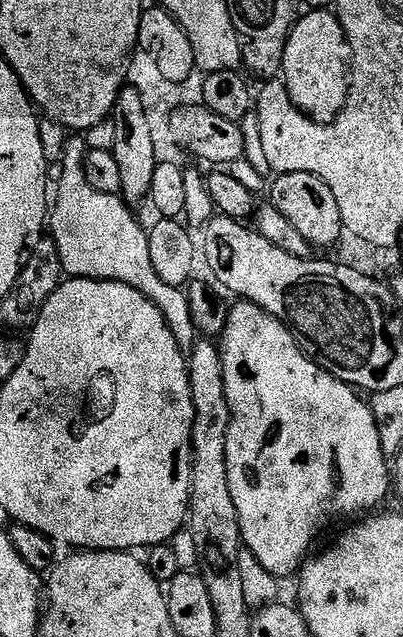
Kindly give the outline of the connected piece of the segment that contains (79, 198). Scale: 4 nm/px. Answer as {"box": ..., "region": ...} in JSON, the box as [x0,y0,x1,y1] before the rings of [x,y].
{"box":[49,153,197,352],"region":[[[72,153],[63,159],[61,163],[63,175],[59,178],[59,191],[56,194],[54,191],[53,205],[49,210],[49,234],[59,253],[64,275],[67,278],[96,278],[99,282],[120,282],[129,284],[129,288],[137,288],[141,296],[153,300],[153,304],[161,308],[181,349],[185,352],[194,350],[197,345],[197,331],[193,314],[190,312],[188,291],[173,284],[165,284],[161,276],[157,276],[157,268],[153,268],[153,259],[149,256],[148,231],[145,226],[143,230],[142,224],[135,219],[136,211],[119,194],[106,194],[93,188],[93,184],[86,178],[84,161],[82,153],[80,155]]]}

